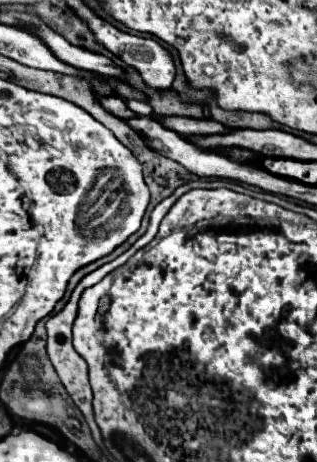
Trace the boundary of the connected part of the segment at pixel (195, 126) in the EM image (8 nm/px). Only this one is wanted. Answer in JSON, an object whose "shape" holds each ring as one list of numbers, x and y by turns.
{"shape":[[151,113,155,121,161,121,167,129,177,131,181,137,189,135,217,135,223,131,231,131,223,123,215,119,193,119,193,117,181,117,181,115,155,115]]}

